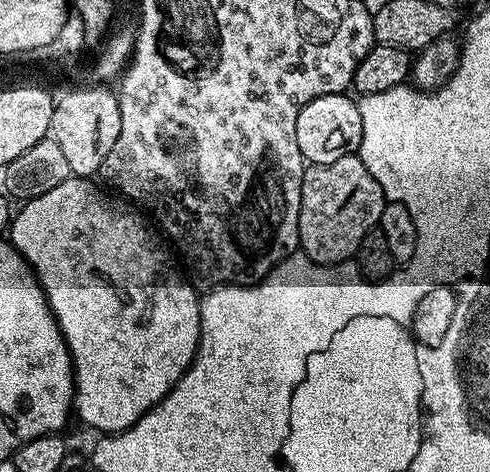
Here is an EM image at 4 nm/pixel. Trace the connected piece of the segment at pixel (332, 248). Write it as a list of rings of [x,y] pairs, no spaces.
[[[356,154],[336,158],[336,162],[309,165],[302,173],[302,193],[300,194],[300,222],[298,223],[298,242],[301,255],[307,256],[318,266],[338,266],[355,255],[364,238],[378,228],[388,197],[376,182],[373,171]]]

